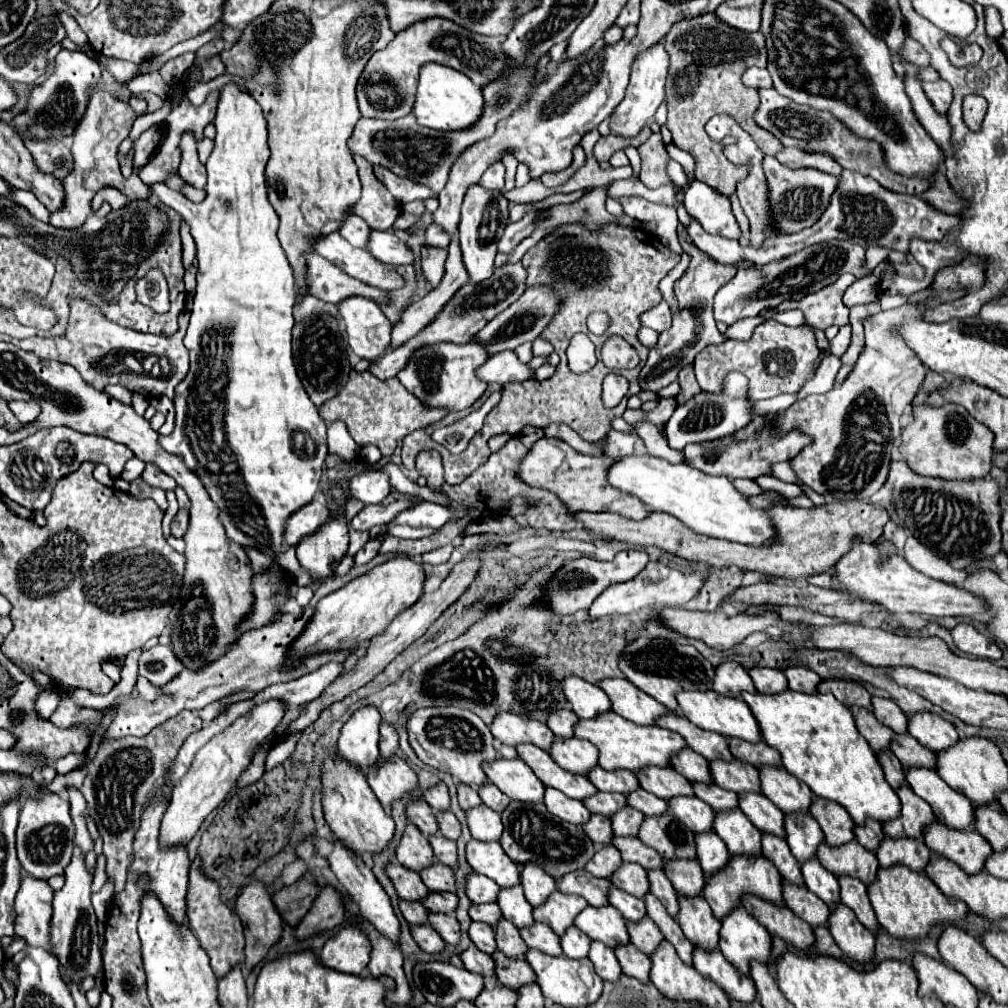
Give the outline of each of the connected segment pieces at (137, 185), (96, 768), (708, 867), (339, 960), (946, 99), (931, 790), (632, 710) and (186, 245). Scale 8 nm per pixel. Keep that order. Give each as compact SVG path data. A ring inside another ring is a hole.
M93 91L93 95L87 101L85 115L81 117L75 135L73 135L73 153L75 153L75 171L71 171L65 177L65 207L50 215L50 224L59 229L79 229L91 211L91 199L93 195L103 187L115 187L125 197L143 201L151 197L151 187L141 183L137 175L123 177L117 163L117 149L119 143L129 135L131 125L135 121L135 111L129 103L119 103L111 97L107 91Z
M181 711L177 717L155 727L147 737L121 737L103 739L97 755L81 769L69 775L57 775L51 783L43 781L45 789L67 799L67 785L75 785L89 807L89 815L97 823L103 839L103 853L107 857L107 879L115 883L115 893L125 887L127 869L133 859L133 835L141 821L141 809L147 795L155 789L157 781L169 771L183 741L201 729L201 719L193 711Z
M713 831L695 833L695 845L697 845L697 859L705 873L721 871L719 867L725 867L725 863L729 861L729 851L725 843Z
M343 927L335 937L331 937L323 945L319 959L323 967L349 975L359 975L369 963L369 953L369 939L363 933L359 933L359 929Z
M933 81L933 83L923 83L923 91L927 95L927 99L931 101L931 105L935 107L937 113L945 115L945 111L949 109L951 103L951 87L945 81Z
M909 767L905 779L909 787L931 805L935 817L943 825L953 829L967 829L973 825L973 803L969 803L965 795L945 787L935 771L925 767Z
M601 679L597 683L599 689L605 691L605 695L611 701L611 709L621 715L627 721L633 721L637 725L653 725L657 715L665 715L669 711L667 707L661 707L655 699L649 699L643 691L637 691L627 679Z
M187 221L181 223L181 241L183 241L183 265L189 267L195 261L195 241L189 233Z

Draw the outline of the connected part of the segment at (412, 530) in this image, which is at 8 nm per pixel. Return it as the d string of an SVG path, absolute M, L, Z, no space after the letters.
M389 525L385 535L399 537L399 539L423 539L437 533L437 529L431 527L409 527L409 525Z

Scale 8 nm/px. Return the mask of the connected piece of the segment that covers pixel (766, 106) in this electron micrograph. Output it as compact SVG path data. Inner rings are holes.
M761 89L759 97L761 97L761 105L759 105L757 115L755 115L757 125L771 131L785 147L799 147L799 149L805 149L811 153L825 153L825 155L833 157L841 167L851 169L851 171L859 171L861 175L867 175L867 177L873 177L881 187L895 191L895 193L921 195L931 187L931 183L927 179L905 177L905 175L893 173L887 167L885 157L883 157L883 149L877 141L869 141L869 139L855 135L853 131L849 131L849 127L845 127L831 113L815 111L807 105L797 105L791 99L779 95L775 89Z

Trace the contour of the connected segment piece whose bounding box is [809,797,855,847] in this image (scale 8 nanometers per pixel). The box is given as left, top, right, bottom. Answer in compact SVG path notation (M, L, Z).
M813 797L813 799L815 801L811 801L811 805L809 805L809 813L821 825L825 843L835 847L835 845L843 845L843 843L855 839L853 819L849 819L849 815L845 815L843 807L837 807L837 803L829 803L829 799L817 799L817 797Z

